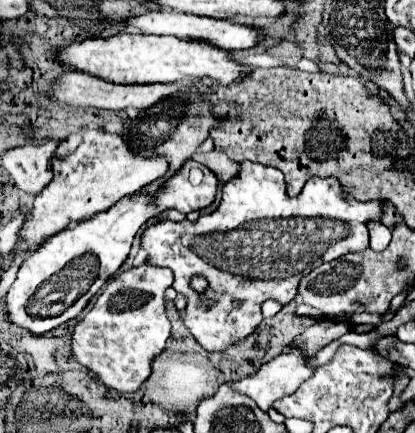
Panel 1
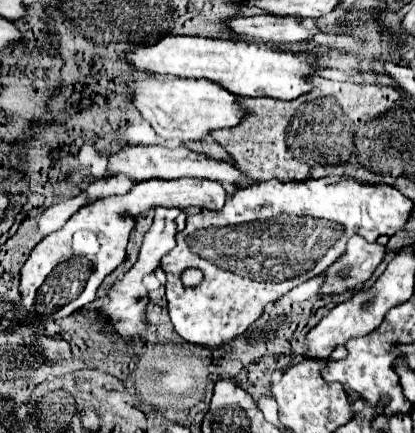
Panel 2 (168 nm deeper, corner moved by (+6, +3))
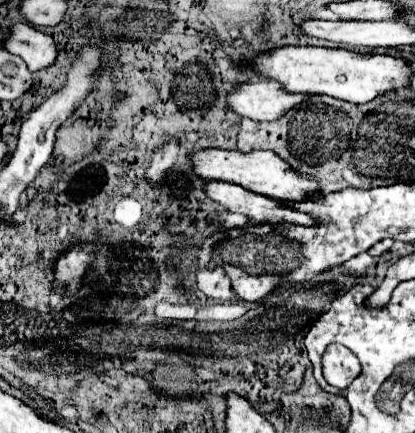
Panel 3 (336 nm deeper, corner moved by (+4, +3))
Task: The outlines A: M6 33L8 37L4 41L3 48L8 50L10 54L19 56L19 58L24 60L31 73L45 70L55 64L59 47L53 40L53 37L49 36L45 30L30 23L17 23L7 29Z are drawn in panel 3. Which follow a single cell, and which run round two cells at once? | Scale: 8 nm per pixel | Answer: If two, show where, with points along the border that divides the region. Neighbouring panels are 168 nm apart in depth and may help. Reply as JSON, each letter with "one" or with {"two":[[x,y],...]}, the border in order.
{"A":"one"}

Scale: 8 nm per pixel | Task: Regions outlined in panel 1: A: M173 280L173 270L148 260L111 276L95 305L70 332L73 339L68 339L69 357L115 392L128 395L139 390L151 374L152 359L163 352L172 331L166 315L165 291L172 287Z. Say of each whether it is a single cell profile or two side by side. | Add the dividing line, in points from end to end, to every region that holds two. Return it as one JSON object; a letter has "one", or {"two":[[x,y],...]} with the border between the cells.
{"A":"one"}

